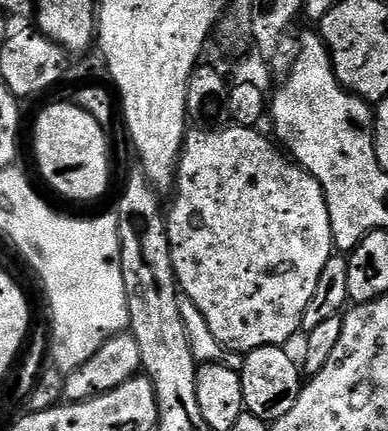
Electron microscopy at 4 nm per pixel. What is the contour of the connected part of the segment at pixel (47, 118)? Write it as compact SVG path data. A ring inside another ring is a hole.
M70 102L49 105L35 124L35 160L39 163L39 172L53 191L71 200L95 200L106 194L107 183L111 180L111 156L107 153L107 143L109 137L97 118L85 114L85 110Z

